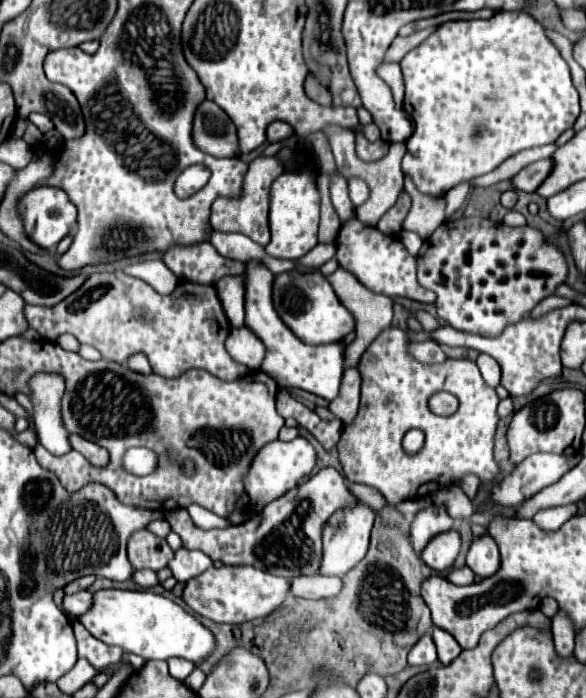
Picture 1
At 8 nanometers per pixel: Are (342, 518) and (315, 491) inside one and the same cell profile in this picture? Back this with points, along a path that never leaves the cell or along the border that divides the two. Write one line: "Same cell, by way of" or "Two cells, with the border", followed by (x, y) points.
Two cells, with the border (319, 574), (320, 560), (323, 560), (324, 551), (322, 530), (337, 509), (348, 506), (356, 502), (356, 500)

